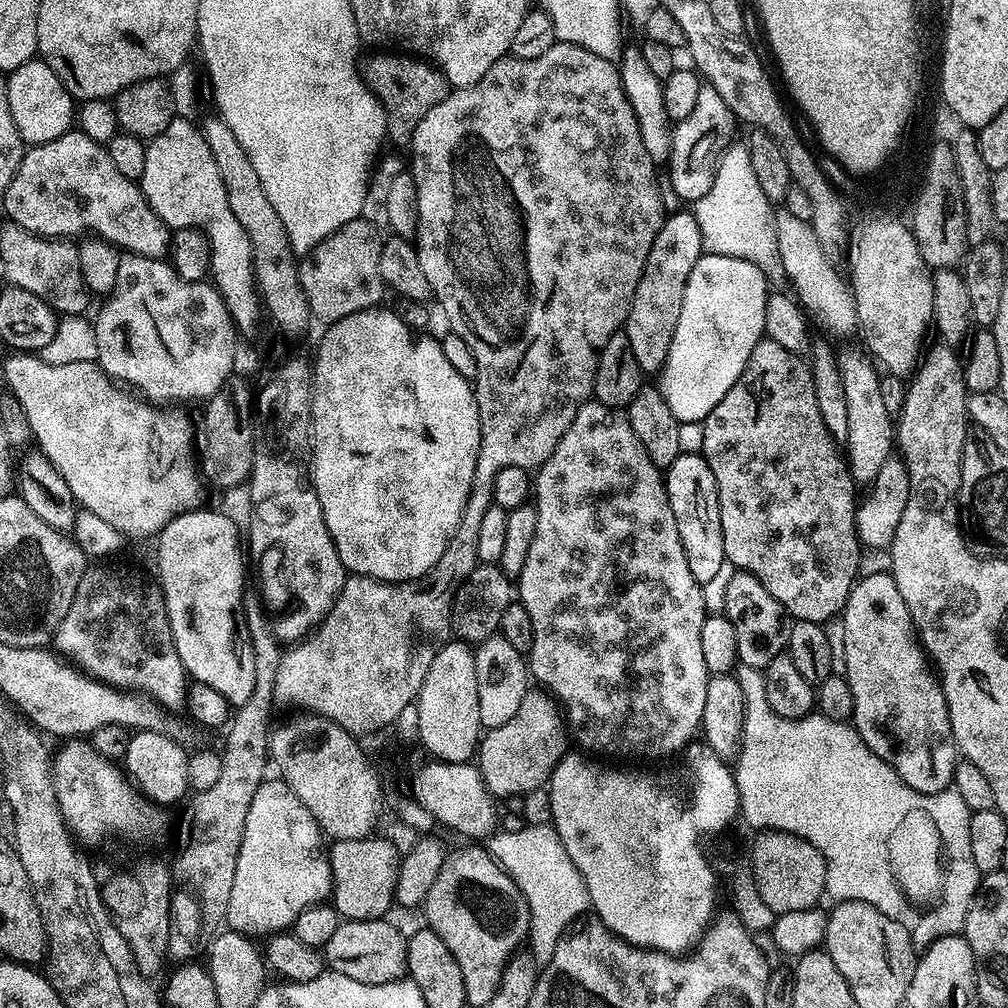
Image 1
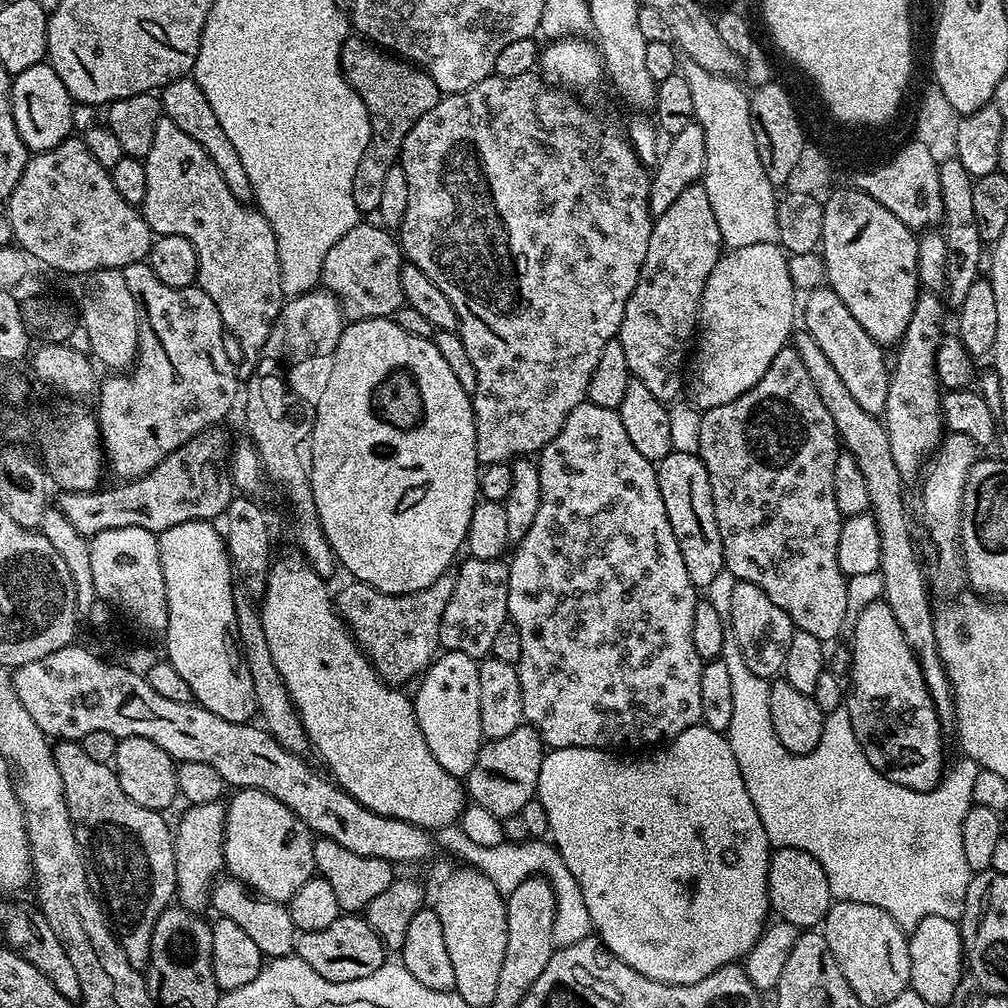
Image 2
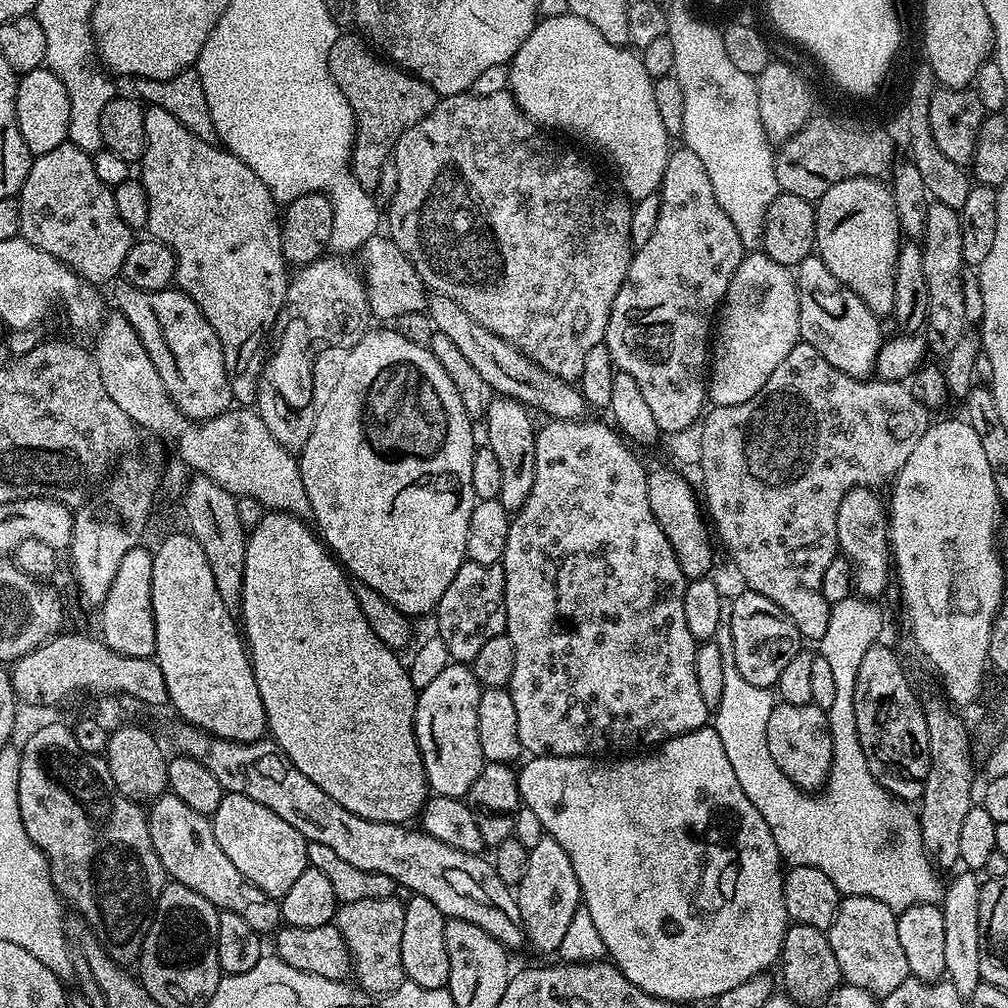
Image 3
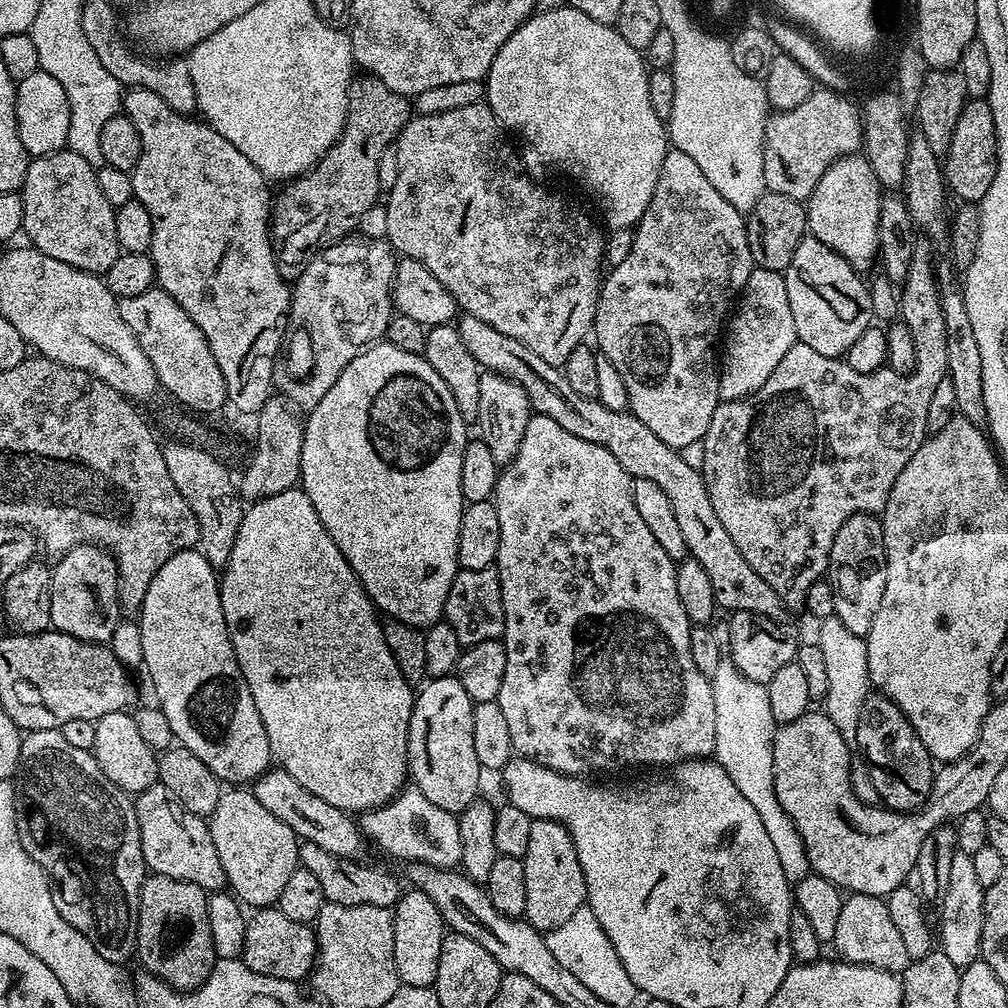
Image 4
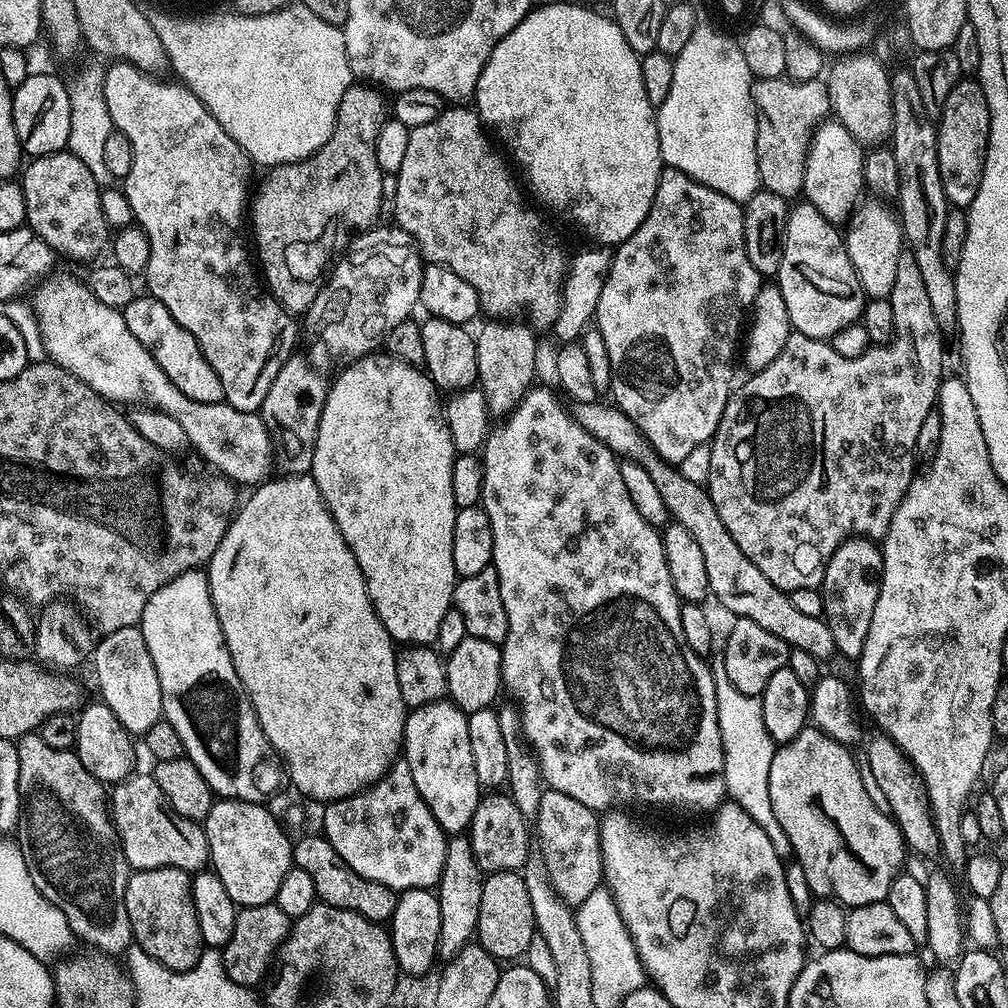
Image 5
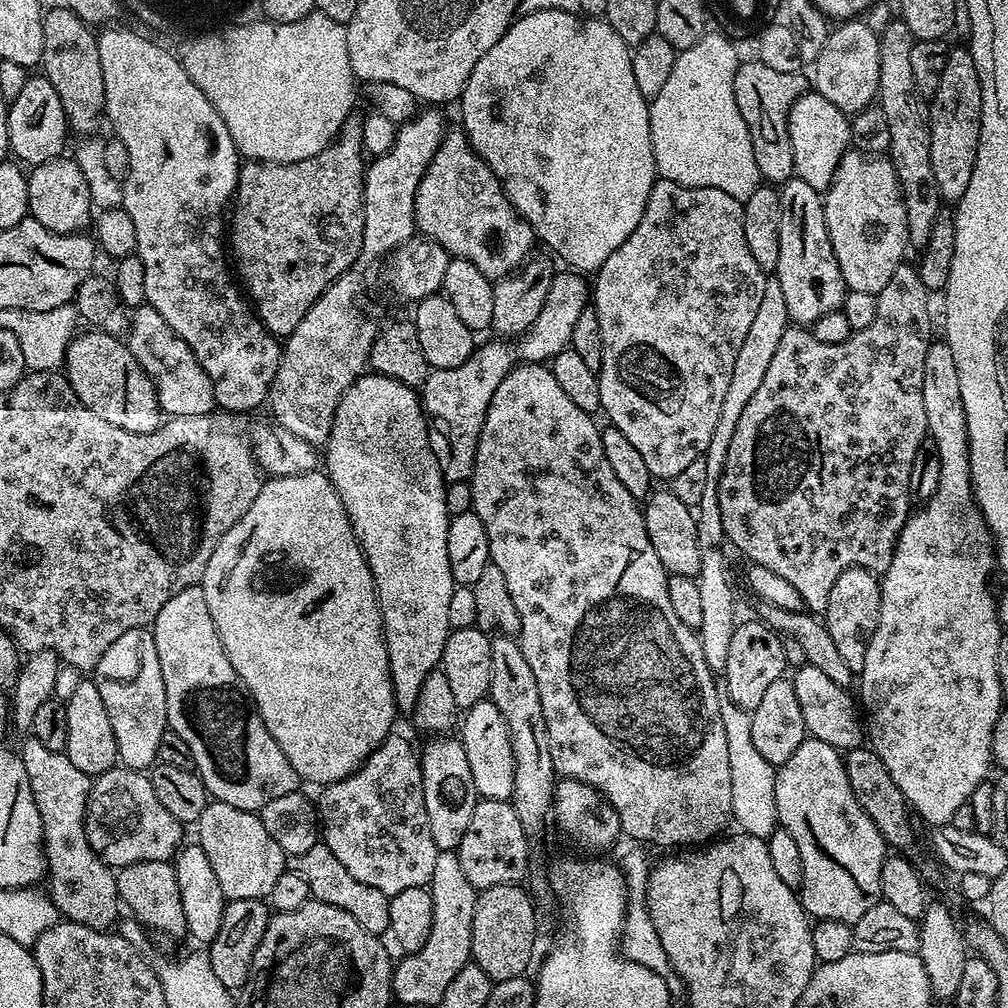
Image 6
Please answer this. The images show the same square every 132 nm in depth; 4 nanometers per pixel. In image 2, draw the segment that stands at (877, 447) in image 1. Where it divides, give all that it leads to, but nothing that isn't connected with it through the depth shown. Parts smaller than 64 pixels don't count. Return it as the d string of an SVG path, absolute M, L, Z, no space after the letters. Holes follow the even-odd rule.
M827 286L813 288L807 293L808 301L802 304L803 327L818 342L822 354L830 358L830 366L838 370L842 383L850 389L850 395L862 410L870 415L879 417L886 406L886 394L888 393L888 377L890 373L886 370L883 356L885 349L862 326L850 310L846 310L846 302L834 294L834 290Z

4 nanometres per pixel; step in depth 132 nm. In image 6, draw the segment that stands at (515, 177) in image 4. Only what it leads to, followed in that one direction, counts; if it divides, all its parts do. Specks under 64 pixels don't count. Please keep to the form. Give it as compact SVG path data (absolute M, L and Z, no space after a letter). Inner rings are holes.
M448 130L444 133L444 140L418 183L414 198L414 214L417 229L427 239L445 248L449 257L474 262L474 266L478 266L478 270L482 270L482 274L493 282L519 268L534 252L531 226L520 217L518 210L510 203L508 195L501 188L499 178L493 174L490 166L486 166L484 159L472 148L467 135L460 130Z

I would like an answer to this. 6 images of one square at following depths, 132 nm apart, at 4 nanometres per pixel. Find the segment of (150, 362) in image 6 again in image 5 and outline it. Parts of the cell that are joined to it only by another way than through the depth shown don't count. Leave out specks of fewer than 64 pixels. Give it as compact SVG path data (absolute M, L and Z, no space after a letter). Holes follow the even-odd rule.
M138 294L122 310L126 318L126 326L130 326L130 334L150 350L154 362L162 366L166 378L186 394L186 398L194 398L194 402L210 402L211 404L224 403L224 391L222 382L218 382L218 374L210 370L210 362L202 354L198 342L194 342L194 334L186 330L186 326L178 326L174 322L174 314L162 306L150 294Z

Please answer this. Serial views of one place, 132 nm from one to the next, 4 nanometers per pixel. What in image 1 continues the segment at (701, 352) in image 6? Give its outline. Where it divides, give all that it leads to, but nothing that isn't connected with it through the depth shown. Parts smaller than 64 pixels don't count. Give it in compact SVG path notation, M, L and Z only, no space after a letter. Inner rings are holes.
M691 211L665 215L662 230L650 246L642 278L638 278L638 290L634 290L634 302L628 311L623 332L627 334L630 350L638 362L641 372L659 374L670 354L670 342L674 338L674 326L678 326L678 314L682 310L682 298L690 270L704 252L702 230Z

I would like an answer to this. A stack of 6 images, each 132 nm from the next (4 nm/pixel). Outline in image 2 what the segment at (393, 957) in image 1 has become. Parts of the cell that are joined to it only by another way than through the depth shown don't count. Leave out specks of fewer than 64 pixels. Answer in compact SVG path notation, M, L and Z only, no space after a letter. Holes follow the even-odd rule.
M342 914L326 930L300 932L296 938L295 955L300 957L314 974L322 974L330 982L350 982L374 974L386 962L386 949L378 934L360 914Z

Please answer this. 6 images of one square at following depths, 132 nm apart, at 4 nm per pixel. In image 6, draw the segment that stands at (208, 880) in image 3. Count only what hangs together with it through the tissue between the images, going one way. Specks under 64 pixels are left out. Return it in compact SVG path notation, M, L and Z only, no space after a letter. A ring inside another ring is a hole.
M123 766L106 770L101 776L93 779L92 788L88 792L88 801L84 804L84 829L92 849L113 870L119 870L131 864L140 864L143 860L146 862L171 861L186 840L185 825L180 824L178 818L174 818L174 814L169 814L166 806L162 806L162 802L158 802L151 779L143 771Z

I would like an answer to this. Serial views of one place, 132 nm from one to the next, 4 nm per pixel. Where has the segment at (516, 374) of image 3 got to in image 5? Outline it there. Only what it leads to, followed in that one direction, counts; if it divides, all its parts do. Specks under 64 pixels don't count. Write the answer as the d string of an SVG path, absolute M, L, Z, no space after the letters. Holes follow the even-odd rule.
M586 402L575 405L576 421L580 423L582 430L598 438L598 442L605 444L621 461L642 466L642 470L650 474L654 487L662 493L662 499L666 502L669 517L690 530L691 536L702 550L706 561L706 575L710 577L711 599L716 599L726 611L733 612L733 617L758 622L758 626L770 630L770 634L778 634L778 638L782 638L789 649L806 650L806 654L814 654L814 658L821 662L827 662L834 656L834 634L830 634L827 622L823 618L810 618L801 614L794 607L791 595L774 586L774 582L770 582L770 578L766 578L766 574L762 574L762 570L758 570L758 566L754 566L754 562L750 562L750 558L746 558L746 554L738 550L738 542L730 538L726 526L722 526L722 518L718 518L718 510L714 510L714 502L708 496L707 487L682 478L679 467L658 455L642 430L638 430L638 426L634 426L630 418L626 418L623 410L616 407L615 403L607 403Z

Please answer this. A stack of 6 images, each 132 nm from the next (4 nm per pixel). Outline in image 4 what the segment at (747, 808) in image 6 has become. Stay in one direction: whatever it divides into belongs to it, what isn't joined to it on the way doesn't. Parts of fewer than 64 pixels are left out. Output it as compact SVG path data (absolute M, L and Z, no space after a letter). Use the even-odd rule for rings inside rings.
M721 622L715 625L714 631L721 644L722 658L718 661L718 670L710 677L714 694L714 738L716 763L730 774L730 782L738 786L746 802L758 810L758 818L762 818L762 827L770 838L774 850L778 854L778 863L782 866L782 874L786 874L789 885L794 886L802 878L810 875L808 852L804 848L802 838L794 826L794 822L782 810L782 802L778 802L774 790L774 774L772 773L772 737L774 721L770 714L770 698L768 685L759 684L746 678L734 666L734 658L730 655L728 642L728 625Z

